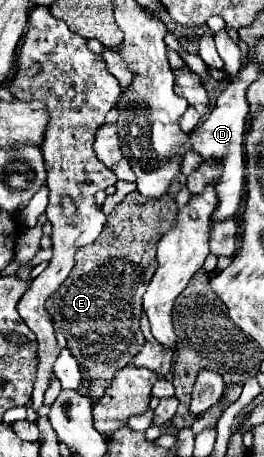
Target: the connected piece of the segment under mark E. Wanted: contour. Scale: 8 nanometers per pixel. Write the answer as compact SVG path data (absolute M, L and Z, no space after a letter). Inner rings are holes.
M176 177L160 201L148 201L148 197L142 197L136 191L128 193L106 217L104 233L100 233L92 245L76 251L72 273L48 299L52 323L64 333L70 353L80 361L84 375L90 381L92 405L104 395L114 371L128 365L136 355L136 349L140 351L144 345L144 335L140 331L142 295L156 271L156 243L176 221L178 207L174 195L184 185L186 177ZM124 261L134 265L124 265Z

